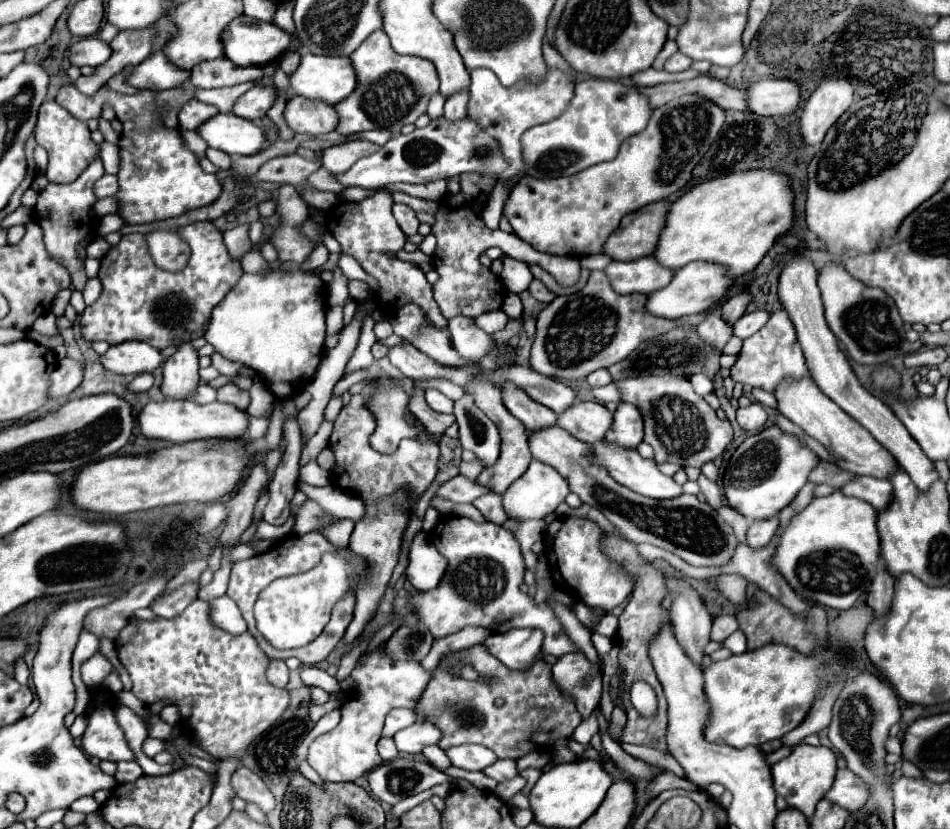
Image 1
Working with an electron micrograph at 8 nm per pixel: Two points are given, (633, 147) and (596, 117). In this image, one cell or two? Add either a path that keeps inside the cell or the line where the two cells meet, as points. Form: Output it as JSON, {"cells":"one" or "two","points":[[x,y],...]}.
{"cells":"two","points":[[593,166],[614,160],[620,151],[621,145],[628,138],[636,136],[636,134],[640,134],[640,132],[646,129],[652,112]]}

